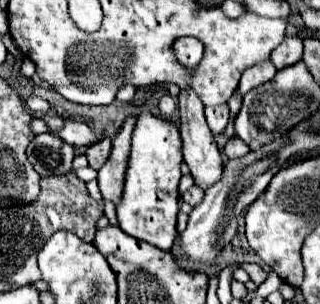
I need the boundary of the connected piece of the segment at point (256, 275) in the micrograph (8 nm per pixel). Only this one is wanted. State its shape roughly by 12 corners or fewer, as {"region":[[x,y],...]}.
{"region":[[233,263],[245,269],[255,285],[267,279],[267,271],[255,263]]}

